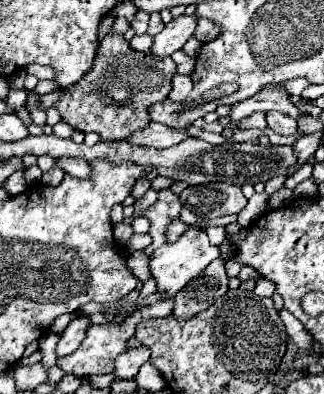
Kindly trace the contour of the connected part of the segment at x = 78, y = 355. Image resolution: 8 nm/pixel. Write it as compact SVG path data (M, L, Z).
M166 299L159 301L151 306L137 307L129 316L125 317L122 324L101 324L101 326L89 326L87 330L87 338L81 342L81 346L61 358L61 370L65 374L75 374L75 376L93 376L93 374L107 374L107 372L113 372L113 364L115 364L115 358L127 350L127 340L131 336L135 336L135 328L143 320L150 318L166 317L172 314L174 302L172 299Z

